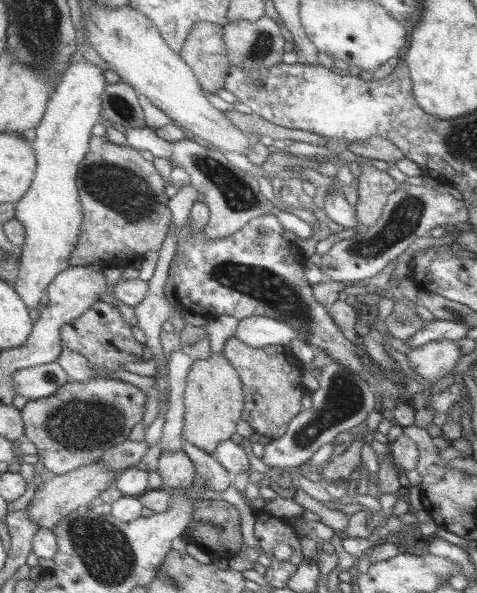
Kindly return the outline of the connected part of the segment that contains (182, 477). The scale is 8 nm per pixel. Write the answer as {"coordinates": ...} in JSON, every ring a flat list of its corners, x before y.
{"coordinates":[[182,450,160,455,156,472,162,477,163,489,188,489,196,479,195,467]]}

